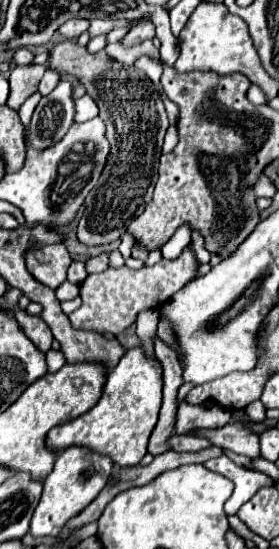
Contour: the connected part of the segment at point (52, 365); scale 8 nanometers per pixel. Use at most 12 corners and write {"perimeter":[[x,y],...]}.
{"perimeter":[[62,352],[46,354],[48,372],[58,372],[66,364]]}

